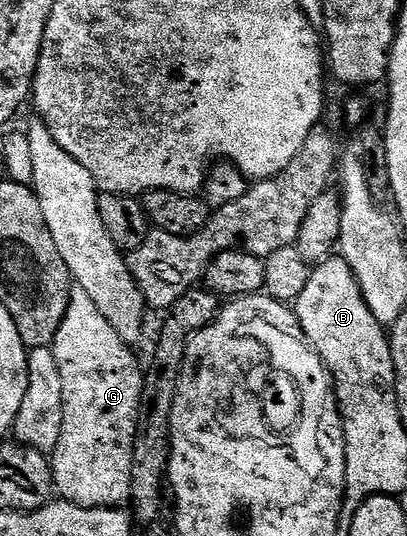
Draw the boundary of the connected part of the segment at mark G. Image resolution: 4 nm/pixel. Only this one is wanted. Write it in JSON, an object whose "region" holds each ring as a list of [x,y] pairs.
{"region":[[[74,285],[69,293],[67,312],[59,324],[51,349],[55,364],[59,364],[59,376],[63,376],[63,432],[51,455],[56,493],[64,501],[83,508],[124,507],[130,501],[131,464],[141,407],[143,366],[129,351],[132,350],[130,343],[124,342],[119,332],[107,324],[103,312],[95,308],[95,300],[91,300],[91,296],[87,296],[79,285]]]}

